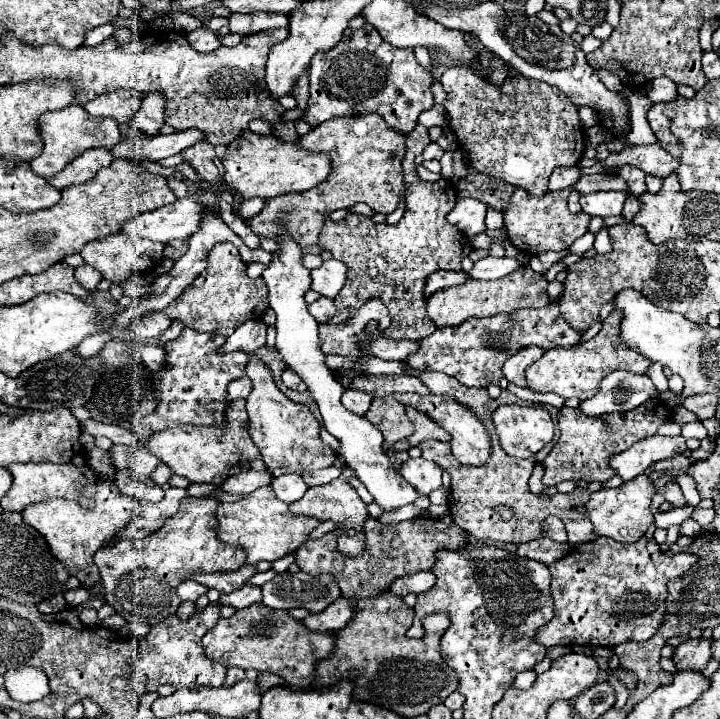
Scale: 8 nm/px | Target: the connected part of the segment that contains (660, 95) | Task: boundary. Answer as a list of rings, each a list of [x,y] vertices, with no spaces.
[[[667,77],[653,79],[653,83],[649,83],[649,87],[647,87],[647,97],[651,101],[669,101],[669,99],[675,99],[677,97],[675,83],[669,81]]]

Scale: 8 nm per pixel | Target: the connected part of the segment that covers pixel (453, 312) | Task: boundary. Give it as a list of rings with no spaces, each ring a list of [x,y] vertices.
[[[523,265],[517,271],[509,273],[507,277],[495,281],[471,279],[459,287],[449,287],[433,293],[427,299],[427,315],[433,319],[437,327],[445,327],[445,325],[459,325],[471,317],[491,317],[497,313],[511,313],[523,307],[545,307],[547,303],[549,303],[547,279],[535,273],[529,265]]]

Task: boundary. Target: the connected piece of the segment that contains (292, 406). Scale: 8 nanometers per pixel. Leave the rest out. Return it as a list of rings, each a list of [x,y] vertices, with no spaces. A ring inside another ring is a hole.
[[[249,359],[247,377],[253,383],[253,389],[247,399],[249,437],[259,447],[269,473],[273,477],[279,477],[283,473],[299,473],[301,469],[315,471],[315,469],[331,467],[335,461],[335,453],[331,447],[327,447],[321,441],[319,421],[309,411],[309,407],[285,397],[277,389],[277,385],[271,377],[271,371],[259,359]]]

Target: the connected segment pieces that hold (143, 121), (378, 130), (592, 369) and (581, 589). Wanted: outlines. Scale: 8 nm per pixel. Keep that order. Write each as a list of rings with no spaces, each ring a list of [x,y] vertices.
[[[147,93],[137,115],[131,119],[131,127],[147,135],[159,135],[161,125],[165,123],[165,95]]]
[[[369,113],[329,119],[327,123],[313,127],[305,137],[299,139],[299,143],[309,151],[329,153],[333,171],[323,183],[315,185],[309,191],[269,199],[257,217],[247,219],[247,225],[253,229],[255,235],[277,239],[277,231],[281,231],[281,227],[289,227],[289,233],[301,243],[301,247],[305,247],[317,243],[323,221],[335,209],[345,209],[359,201],[367,203],[373,211],[385,215],[397,209],[399,201],[405,195],[401,169],[401,161],[405,157],[405,135],[393,131],[385,123],[385,119],[381,119],[381,115]]]
[[[609,315],[601,327],[601,331],[587,343],[579,343],[575,347],[561,347],[561,349],[549,349],[541,355],[539,361],[535,361],[531,367],[527,367],[525,377],[531,391],[541,393],[557,393],[561,397],[575,397],[579,401],[589,399],[597,395],[599,383],[605,375],[609,375],[615,369],[625,369],[633,373],[645,373],[649,369],[649,359],[643,355],[637,355],[635,351],[629,351],[625,343],[617,339],[617,323],[621,321],[621,315]]]
[[[601,537],[591,543],[583,543],[573,547],[563,559],[549,565],[551,571],[551,593],[555,601],[555,615],[553,619],[543,625],[535,639],[543,647],[553,645],[601,645],[601,647],[615,647],[623,641],[647,641],[651,639],[657,629],[661,627],[663,613],[665,613],[665,599],[667,599],[667,581],[685,573],[693,563],[697,563],[697,555],[679,553],[667,555],[659,551],[655,541],[639,539],[637,543],[617,543],[613,539]]]

